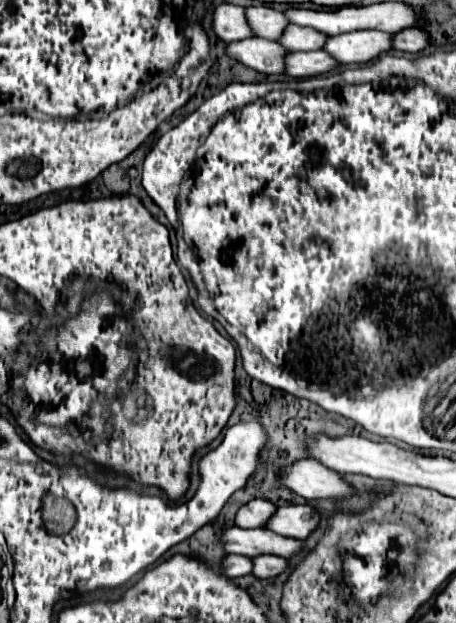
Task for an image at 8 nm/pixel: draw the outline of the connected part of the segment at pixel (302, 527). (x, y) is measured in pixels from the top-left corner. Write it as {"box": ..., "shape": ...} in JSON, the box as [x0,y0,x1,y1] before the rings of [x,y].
{"box":[266,504,318,540],"shape":[[[308,504],[284,506],[274,512],[274,516],[266,522],[266,528],[286,538],[304,540],[318,526],[318,520],[318,512]]]}

